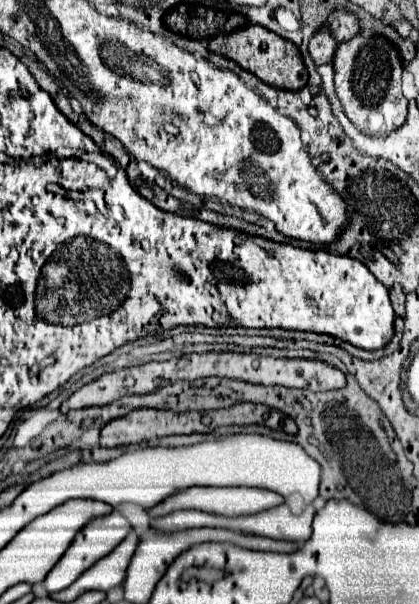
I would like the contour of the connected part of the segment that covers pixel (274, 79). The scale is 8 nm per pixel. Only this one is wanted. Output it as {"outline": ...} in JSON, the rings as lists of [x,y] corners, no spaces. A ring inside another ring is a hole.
{"outline":[[[250,24],[242,30],[234,30],[232,34],[220,34],[210,40],[210,50],[234,60],[240,64],[244,70],[256,74],[262,82],[266,82],[272,88],[280,90],[300,90],[308,84],[308,70],[302,66],[302,56],[300,50],[290,42],[280,38],[278,34],[258,26]],[[302,70],[304,70],[304,82],[302,82]]]}

